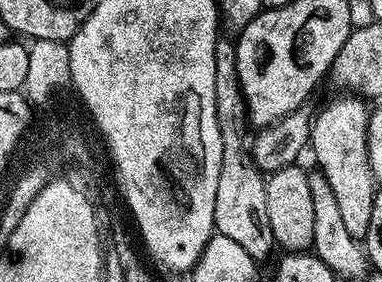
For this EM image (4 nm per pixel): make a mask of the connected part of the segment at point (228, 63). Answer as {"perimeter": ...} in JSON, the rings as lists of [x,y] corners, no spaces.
{"perimeter":[[[221,38],[216,44],[215,92],[216,119],[219,120],[220,139],[223,140],[223,160],[220,161],[219,185],[215,194],[214,229],[230,237],[253,259],[264,262],[275,250],[267,214],[266,179],[247,145],[248,110],[238,82],[237,47],[232,39]]]}

